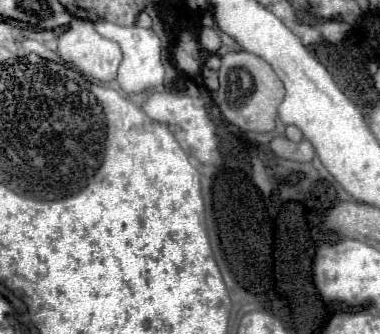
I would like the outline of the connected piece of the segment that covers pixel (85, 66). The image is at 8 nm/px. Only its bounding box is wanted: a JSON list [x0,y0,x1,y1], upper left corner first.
[59,18,123,82]

